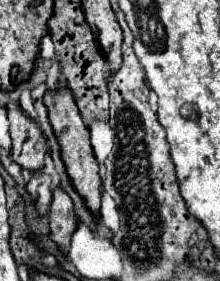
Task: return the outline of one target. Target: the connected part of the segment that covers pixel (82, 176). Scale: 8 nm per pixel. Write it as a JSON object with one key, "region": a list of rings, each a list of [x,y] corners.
{"region":[[[68,89],[60,91],[60,95],[44,95],[44,105],[48,109],[48,119],[54,131],[54,137],[58,139],[60,145],[60,155],[66,167],[66,173],[74,185],[74,189],[78,191],[78,195],[84,199],[88,211],[94,215],[94,219],[100,219],[100,199],[102,199],[102,177],[100,177],[100,167],[98,161],[92,153],[92,145],[90,145],[90,133],[88,127],[84,125],[84,121],[80,119],[80,111],[76,111],[76,101],[72,99],[72,93],[68,93]]]}

